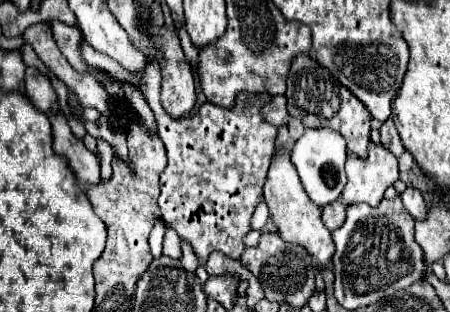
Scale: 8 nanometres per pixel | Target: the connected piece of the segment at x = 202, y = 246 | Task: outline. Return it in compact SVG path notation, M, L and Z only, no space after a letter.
M149 61L143 71L145 71L145 79L139 83L139 87L149 107L155 113L157 133L165 143L167 157L169 157L169 163L161 175L161 195L159 195L159 207L161 207L161 217L165 225L175 229L179 237L187 239L193 245L193 251L197 253L199 263L205 263L213 251L219 251L231 259L239 259L245 249L243 237L251 231L251 217L255 211L255 203L263 193L267 169L275 153L275 137L277 137L275 127L259 119L259 103L253 107L245 107L243 95L237 97L237 103L233 109L225 109L207 101L193 117L173 119L163 111L159 101L159 85L161 85L159 63Z

